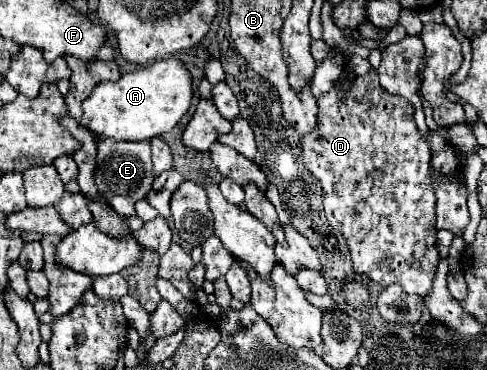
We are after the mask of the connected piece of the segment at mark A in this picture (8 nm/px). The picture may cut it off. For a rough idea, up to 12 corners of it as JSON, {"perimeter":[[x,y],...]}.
{"perimeter":[[164,58],[100,82],[82,126],[142,142],[192,104],[192,76]]}

